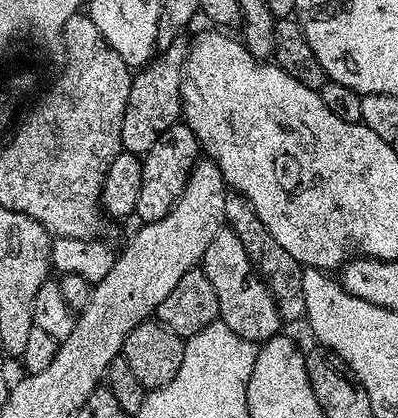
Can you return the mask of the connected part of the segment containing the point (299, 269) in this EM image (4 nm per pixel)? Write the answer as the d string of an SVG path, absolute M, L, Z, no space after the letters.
M233 192L227 193L224 200L224 212L226 213L225 225L232 232L236 232L236 236L240 236L240 244L244 244L254 269L258 271L259 276L266 279L266 287L274 297L278 315L284 320L305 319L304 280L302 279L304 267L296 260L292 260L292 256L288 256L288 252L284 252L281 244L276 244L272 232L268 232L268 228L264 228L260 216L256 216L252 204L245 196Z

